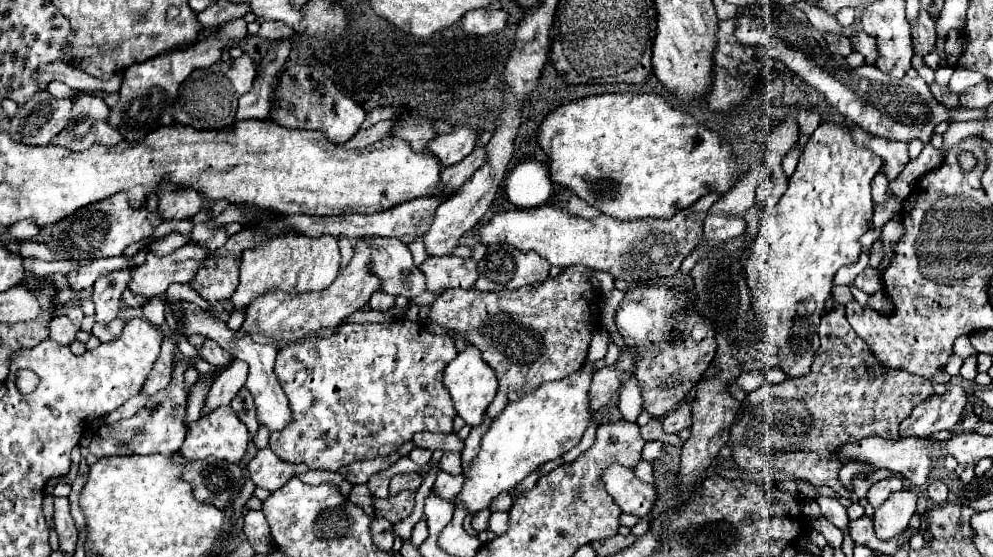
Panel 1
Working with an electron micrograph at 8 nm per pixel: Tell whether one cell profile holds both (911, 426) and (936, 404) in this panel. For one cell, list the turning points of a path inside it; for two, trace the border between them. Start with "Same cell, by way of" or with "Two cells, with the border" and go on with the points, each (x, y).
Same cell, by way of (916, 426)

